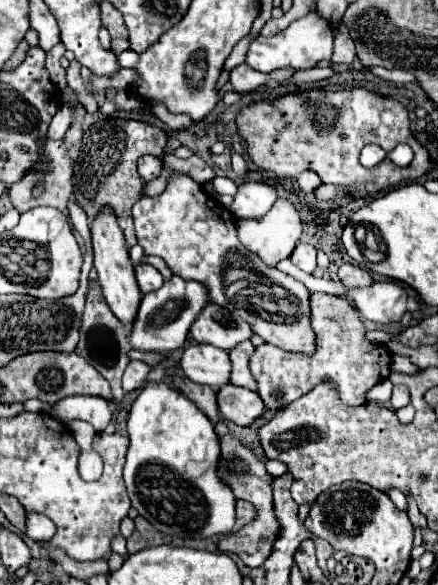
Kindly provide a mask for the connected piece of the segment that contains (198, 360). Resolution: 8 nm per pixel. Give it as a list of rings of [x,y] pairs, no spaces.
[[[193,344],[183,352],[181,368],[185,376],[197,384],[221,388],[229,384],[231,360],[225,350],[207,344]]]

